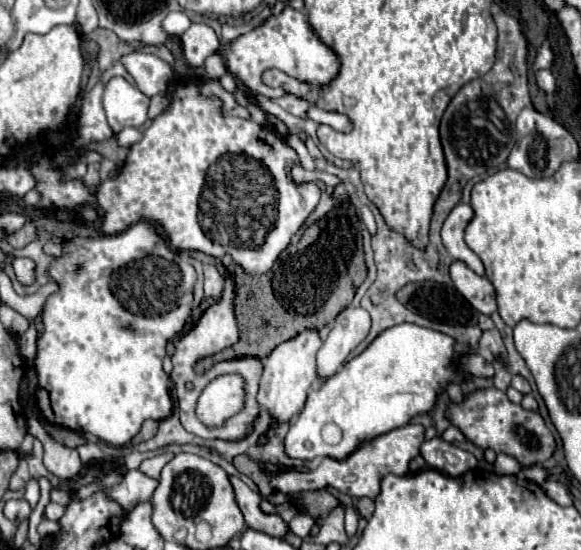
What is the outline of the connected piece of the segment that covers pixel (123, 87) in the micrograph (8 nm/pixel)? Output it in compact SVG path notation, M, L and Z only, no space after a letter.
M115 77L105 87L103 107L109 127L119 133L125 127L141 127L147 121L149 97L145 97L135 85L121 77Z

